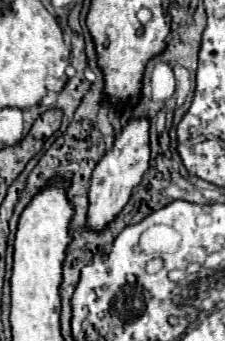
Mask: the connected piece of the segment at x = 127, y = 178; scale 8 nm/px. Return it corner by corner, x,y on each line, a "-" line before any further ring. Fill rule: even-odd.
148,116
130,118
122,126
122,130
116,134
112,150
108,150
104,154
104,158
96,164
96,168
92,172
92,186
88,192
90,228
100,232
106,228
106,224
110,220
114,220
118,216
118,212
130,200
132,190
140,184
144,172
148,170
148,160
150,160
150,120
148,120

